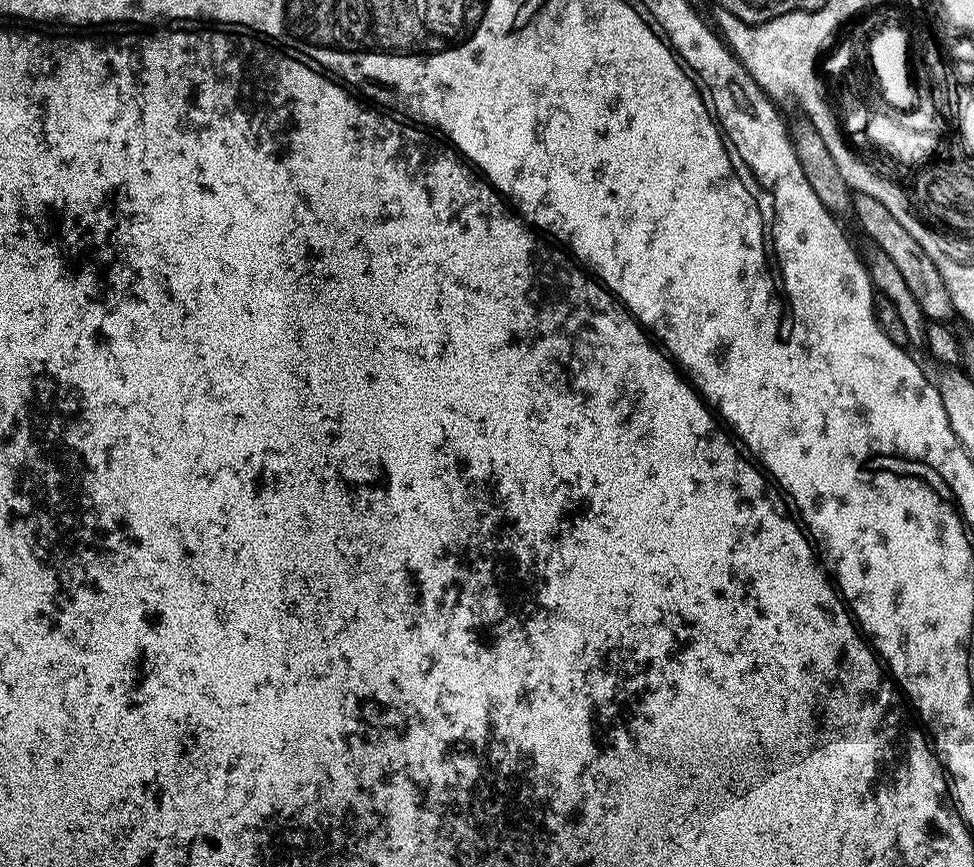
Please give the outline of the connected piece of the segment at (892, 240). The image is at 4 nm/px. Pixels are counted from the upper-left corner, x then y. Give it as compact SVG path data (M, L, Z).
M857 195L852 202L854 218L860 222L860 228L872 239L871 243L880 248L888 257L894 261L894 266L898 266L902 278L906 281L906 286L910 286L914 298L918 298L918 306L922 306L925 316L932 322L948 322L954 316L954 292L943 281L934 258L922 250L922 245L910 234L898 219L890 214L882 206L881 202L875 201L864 195Z

